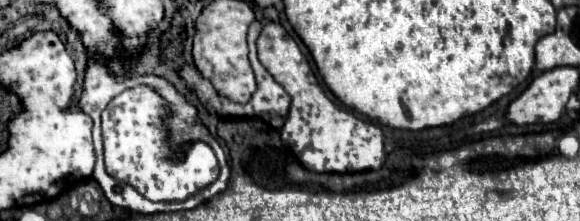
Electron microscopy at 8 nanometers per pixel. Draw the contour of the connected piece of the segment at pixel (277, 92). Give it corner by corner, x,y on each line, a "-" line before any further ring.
252,22
248,30
248,46
250,46
250,64
254,68
258,90
254,92
252,100
246,104
250,116
262,116
264,122
272,124
272,128
282,128
288,118
288,106
290,98
286,90
274,82
274,78
268,74
268,70
258,62
256,58
256,38
262,30
260,22

